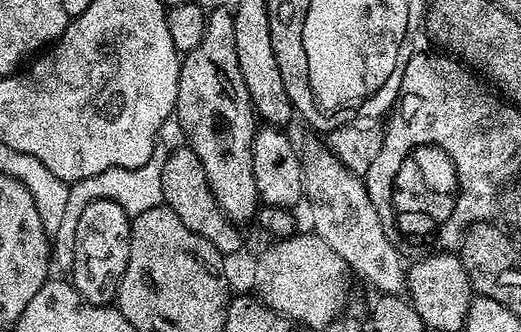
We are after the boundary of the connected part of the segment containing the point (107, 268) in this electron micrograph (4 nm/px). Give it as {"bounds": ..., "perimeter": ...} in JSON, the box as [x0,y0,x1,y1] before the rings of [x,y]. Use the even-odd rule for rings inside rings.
{"bounds":[70,201,132,305],"perimeter":[[[92,201],[81,212],[75,230],[74,264],[70,282],[87,304],[111,305],[130,258],[132,220],[117,202]]]}

